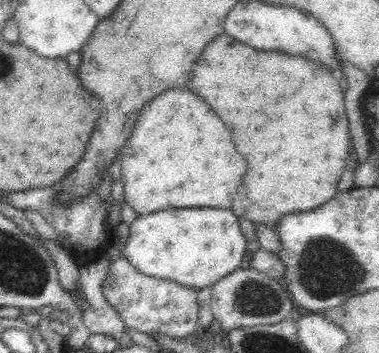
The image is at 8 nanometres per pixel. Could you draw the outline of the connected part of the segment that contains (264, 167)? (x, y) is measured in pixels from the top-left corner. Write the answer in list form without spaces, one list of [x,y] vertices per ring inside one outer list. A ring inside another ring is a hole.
[[[227,34],[217,35],[202,53],[191,71],[187,89],[211,105],[229,127],[239,153],[245,155],[247,171],[251,171],[241,181],[241,189],[233,201],[233,211],[249,221],[273,227],[275,221],[289,211],[309,211],[328,202],[337,193],[339,175],[343,175],[345,165],[353,157],[344,91],[335,71],[303,54],[263,51]]]

